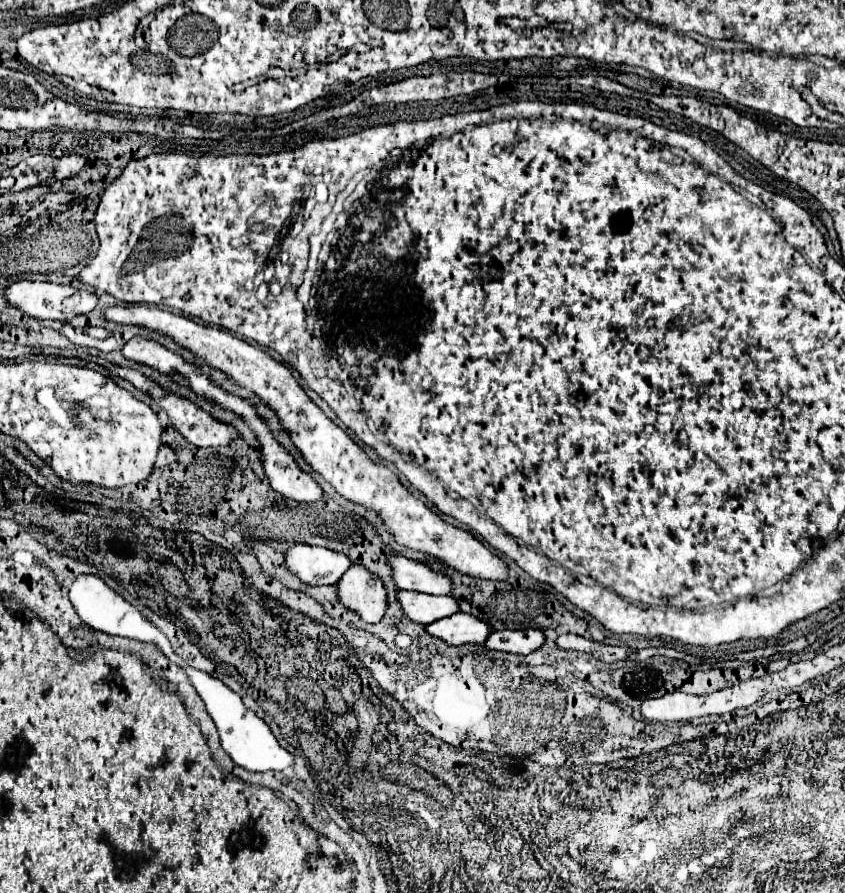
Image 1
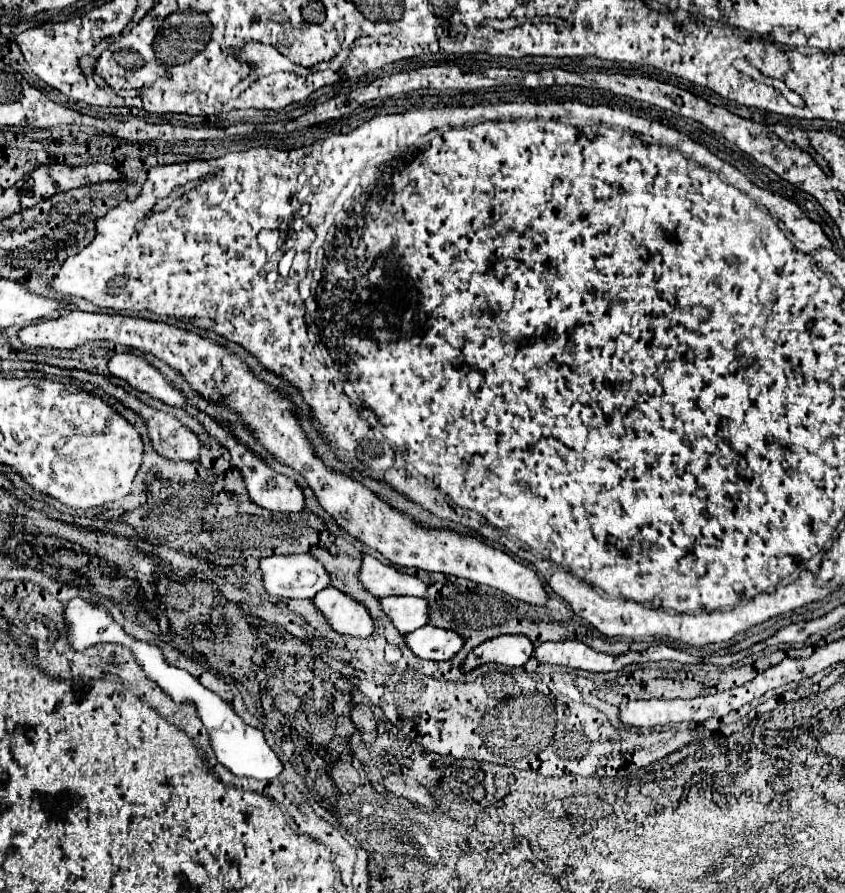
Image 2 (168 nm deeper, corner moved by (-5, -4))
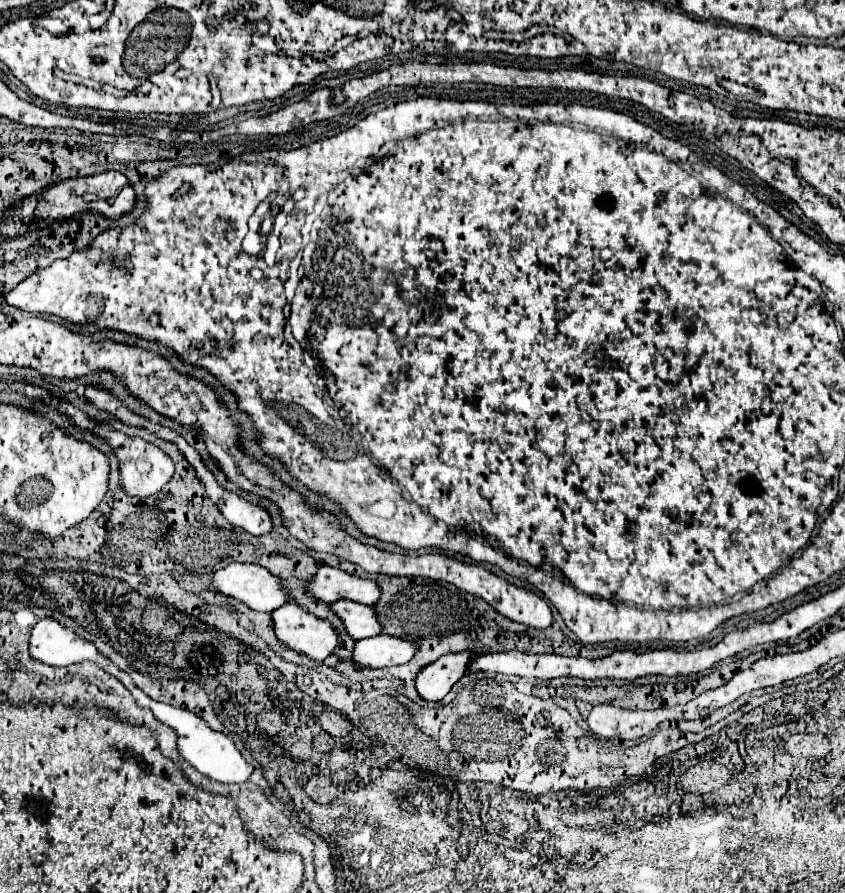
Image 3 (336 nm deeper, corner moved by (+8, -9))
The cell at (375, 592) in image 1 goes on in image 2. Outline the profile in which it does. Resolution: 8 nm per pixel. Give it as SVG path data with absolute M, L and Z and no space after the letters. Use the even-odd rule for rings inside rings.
M329 586L321 590L311 602L325 616L333 632L341 636L353 636L353 638L371 636L373 620L369 612L347 594L337 592L335 588Z

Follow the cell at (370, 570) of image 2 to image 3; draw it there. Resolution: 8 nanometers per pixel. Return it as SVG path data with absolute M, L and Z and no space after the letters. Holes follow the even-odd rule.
M322 565L318 569L308 589L318 601L326 601L326 603L334 603L338 599L352 599L364 605L372 605L382 595L380 585L376 581L356 577L348 571L330 565Z

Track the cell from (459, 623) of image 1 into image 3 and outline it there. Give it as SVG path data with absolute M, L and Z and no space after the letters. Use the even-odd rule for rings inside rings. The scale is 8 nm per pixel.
M376 635L360 639L354 645L354 663L364 667L390 667L404 665L416 655L416 643L408 639L396 639L394 635Z

